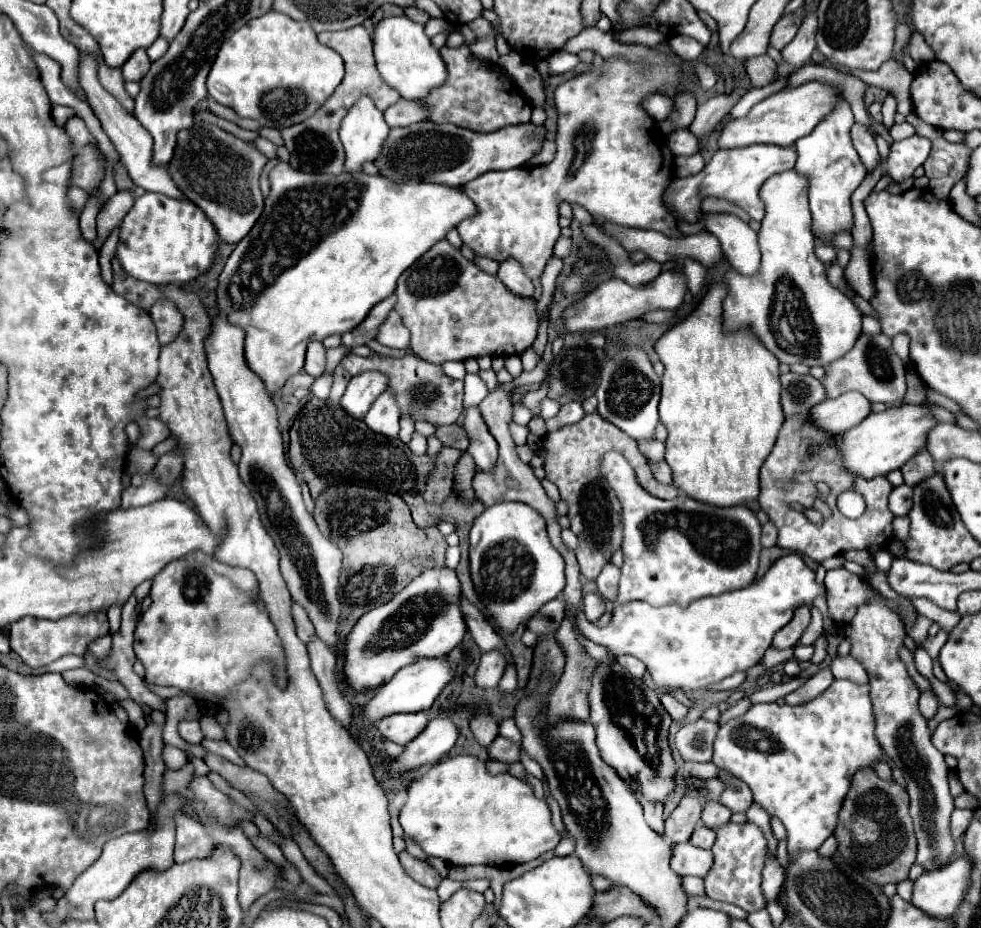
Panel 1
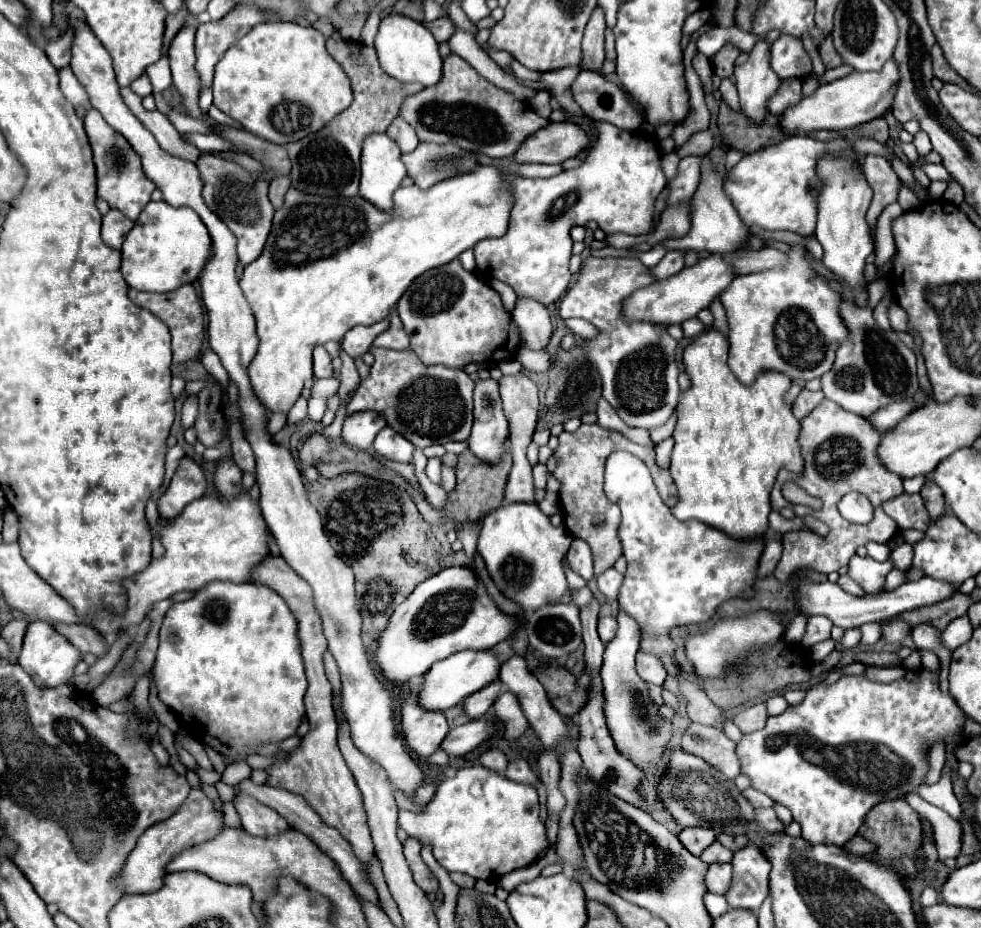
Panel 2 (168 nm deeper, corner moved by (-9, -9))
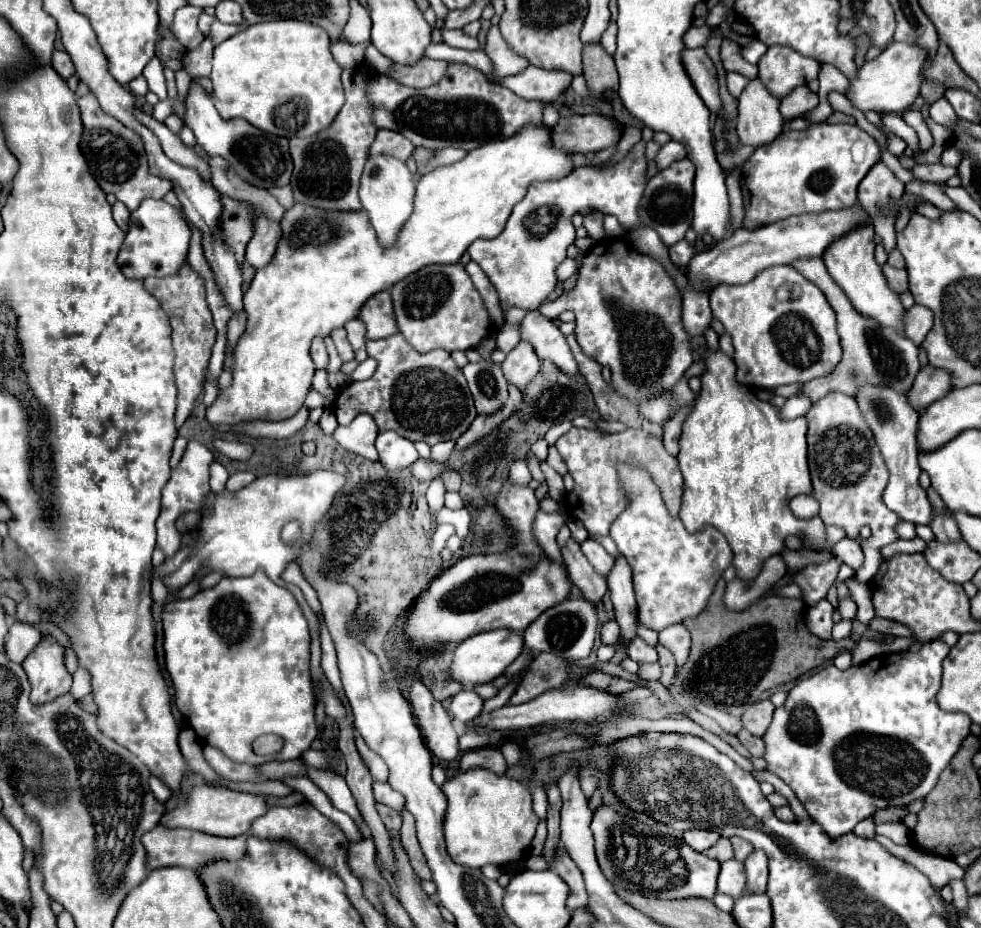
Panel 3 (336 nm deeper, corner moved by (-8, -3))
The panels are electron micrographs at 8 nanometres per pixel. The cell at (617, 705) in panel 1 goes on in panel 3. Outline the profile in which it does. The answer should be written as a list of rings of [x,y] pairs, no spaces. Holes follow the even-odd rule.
[[[622,555],[616,559],[614,569],[608,575],[608,591],[610,591],[610,601],[614,605],[614,617],[620,625],[620,641],[626,651],[628,645],[636,639],[638,609],[632,589],[632,571]]]

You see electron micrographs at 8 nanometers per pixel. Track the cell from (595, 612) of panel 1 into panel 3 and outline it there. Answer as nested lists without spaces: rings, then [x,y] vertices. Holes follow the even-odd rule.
[[[614,619],[602,625],[602,629],[600,629],[600,639],[602,639],[602,643],[606,643],[606,645],[614,645],[614,643],[620,639],[620,629],[618,629],[618,623],[616,623]]]

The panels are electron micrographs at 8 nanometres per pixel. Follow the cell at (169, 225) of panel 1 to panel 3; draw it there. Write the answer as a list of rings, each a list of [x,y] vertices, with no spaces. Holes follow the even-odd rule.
[[[144,199],[140,207],[130,215],[130,229],[120,247],[116,263],[120,271],[130,279],[176,275],[186,263],[190,237],[190,223],[184,219],[180,209],[162,199]]]

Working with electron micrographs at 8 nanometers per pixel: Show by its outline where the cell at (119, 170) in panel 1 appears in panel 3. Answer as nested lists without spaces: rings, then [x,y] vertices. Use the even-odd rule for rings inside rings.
[[[92,93],[80,97],[78,107],[82,113],[82,125],[84,125],[80,147],[88,161],[92,177],[98,181],[98,185],[104,193],[116,195],[118,201],[122,201],[130,211],[134,211],[134,209],[138,209],[142,199],[146,199],[146,197],[162,199],[172,189],[170,181],[160,179],[148,171],[148,161],[146,161],[146,151],[144,151],[142,139],[134,131],[124,127],[116,117],[106,115],[100,109],[100,105]]]

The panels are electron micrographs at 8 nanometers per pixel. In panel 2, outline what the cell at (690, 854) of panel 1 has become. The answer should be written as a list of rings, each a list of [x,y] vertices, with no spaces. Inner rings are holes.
[[[713,863],[705,875],[705,883],[707,883],[707,889],[711,893],[717,893],[717,895],[723,895],[727,893],[727,887],[731,887],[731,875],[733,875],[733,867],[731,863]]]

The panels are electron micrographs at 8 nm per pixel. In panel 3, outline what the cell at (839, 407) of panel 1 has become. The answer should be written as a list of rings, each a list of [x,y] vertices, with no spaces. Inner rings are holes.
[[[926,365],[916,375],[914,385],[906,393],[906,397],[912,409],[920,411],[920,409],[926,409],[936,399],[944,397],[948,391],[950,391],[950,379],[946,377],[946,373],[942,373],[942,369],[934,369]]]

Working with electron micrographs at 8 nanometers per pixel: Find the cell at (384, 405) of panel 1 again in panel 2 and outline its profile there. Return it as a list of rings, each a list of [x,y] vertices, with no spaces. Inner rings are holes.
[[[383,427],[381,433],[375,439],[375,451],[391,461],[399,463],[411,463],[415,447],[399,433],[395,433],[391,427]]]

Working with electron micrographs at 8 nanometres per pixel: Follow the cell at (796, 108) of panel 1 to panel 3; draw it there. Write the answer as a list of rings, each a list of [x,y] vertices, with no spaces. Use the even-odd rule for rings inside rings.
[[[890,43],[876,59],[866,61],[856,77],[850,79],[846,99],[860,111],[878,111],[878,113],[902,113],[906,111],[916,97],[920,95],[920,69],[926,63],[926,51],[910,43]]]

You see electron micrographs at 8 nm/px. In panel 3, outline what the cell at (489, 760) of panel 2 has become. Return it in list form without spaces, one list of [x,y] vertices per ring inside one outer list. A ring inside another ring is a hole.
[[[480,747],[480,749],[466,751],[460,759],[460,769],[466,771],[466,769],[474,769],[474,767],[490,769],[496,775],[506,773],[506,761],[498,747]]]

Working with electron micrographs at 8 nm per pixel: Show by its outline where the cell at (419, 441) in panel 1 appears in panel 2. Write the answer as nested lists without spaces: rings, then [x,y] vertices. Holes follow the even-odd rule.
[[[429,459],[425,471],[427,471],[427,477],[429,477],[435,485],[441,485],[441,459]]]

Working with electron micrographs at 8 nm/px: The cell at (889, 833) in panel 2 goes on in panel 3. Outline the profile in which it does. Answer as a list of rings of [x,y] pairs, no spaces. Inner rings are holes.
[[[906,805],[886,807],[886,809],[878,809],[872,819],[874,819],[876,825],[880,825],[880,823],[898,823],[898,821],[902,821],[906,817],[906,813],[908,813]]]

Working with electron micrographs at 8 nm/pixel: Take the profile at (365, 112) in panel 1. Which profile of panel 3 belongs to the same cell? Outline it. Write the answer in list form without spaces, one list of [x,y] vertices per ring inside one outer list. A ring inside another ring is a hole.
[[[370,155],[360,179],[360,201],[368,211],[370,223],[378,233],[378,241],[388,247],[394,243],[396,233],[404,225],[404,221],[412,213],[412,197],[414,197],[414,181],[406,167],[406,163],[398,161],[392,155]]]

